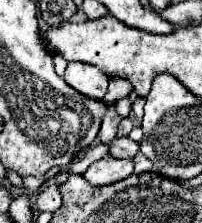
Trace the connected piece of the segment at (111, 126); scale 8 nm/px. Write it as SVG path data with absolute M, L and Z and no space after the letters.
M108 110L108 114L104 114L102 118L102 126L100 126L100 132L98 132L98 138L104 142L104 144L110 144L114 138L116 138L116 132L118 132L118 124L120 124L120 116L112 110Z

